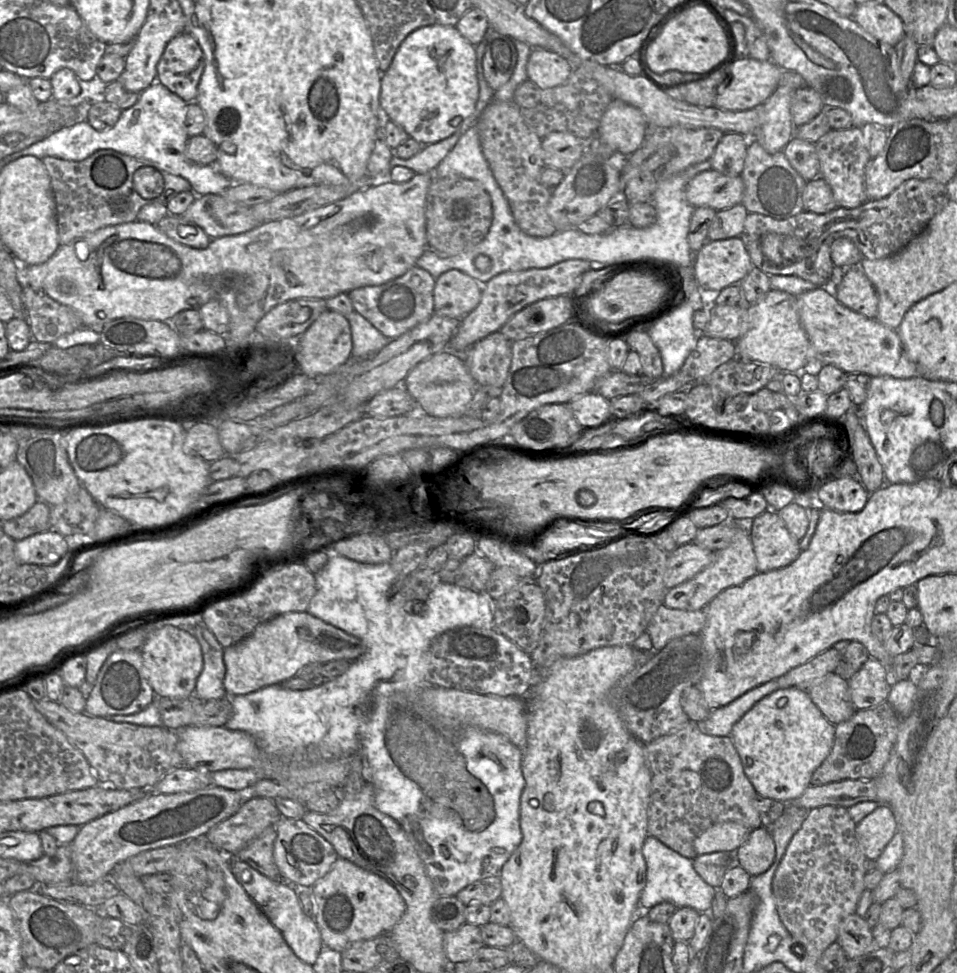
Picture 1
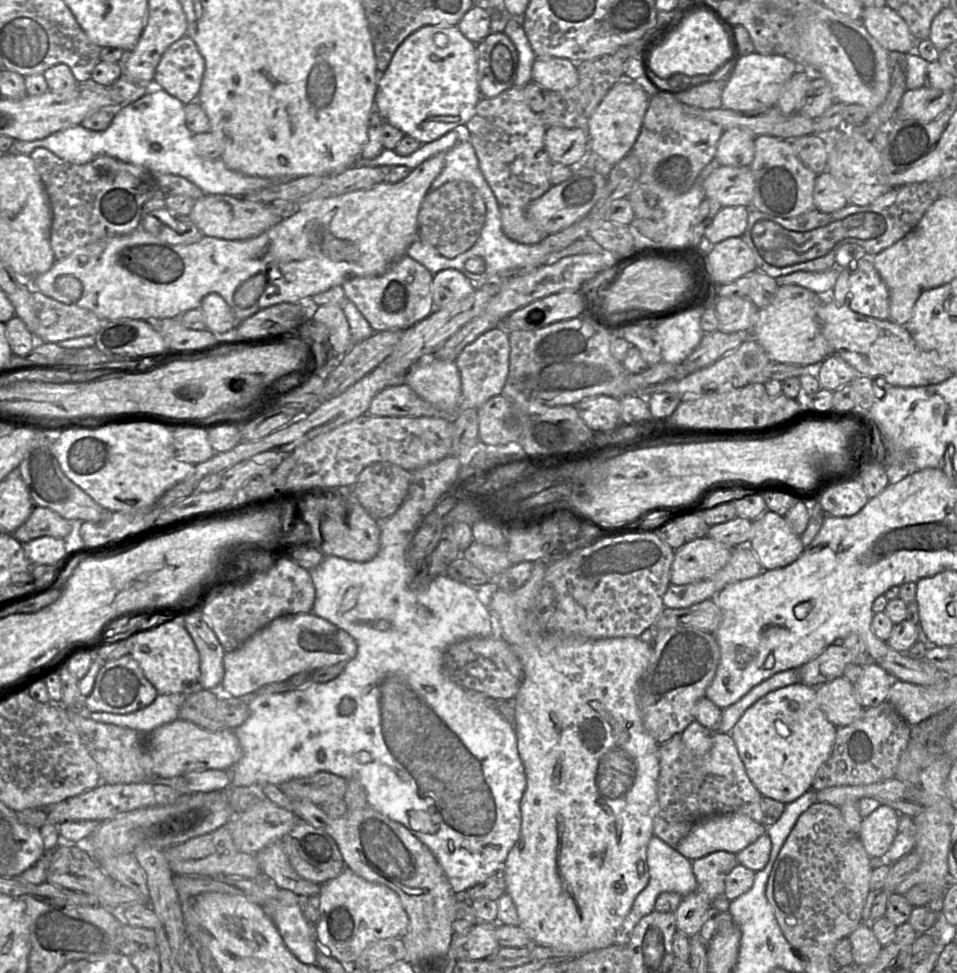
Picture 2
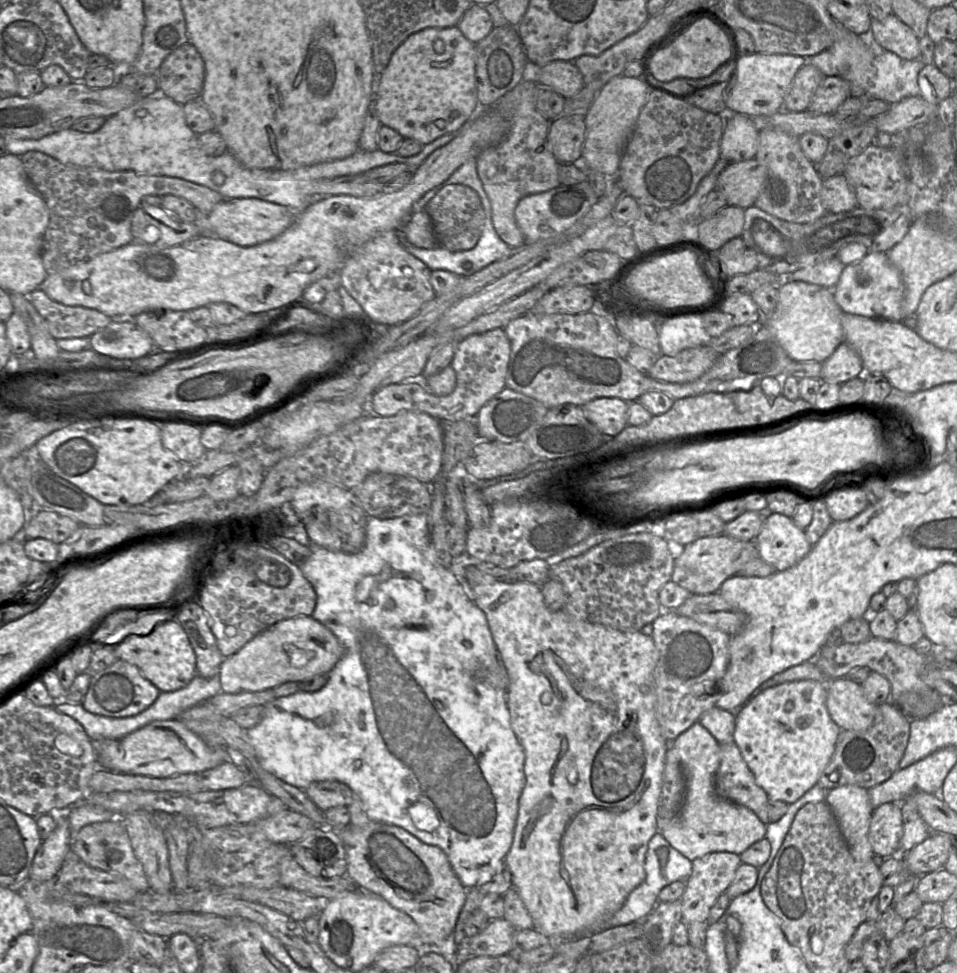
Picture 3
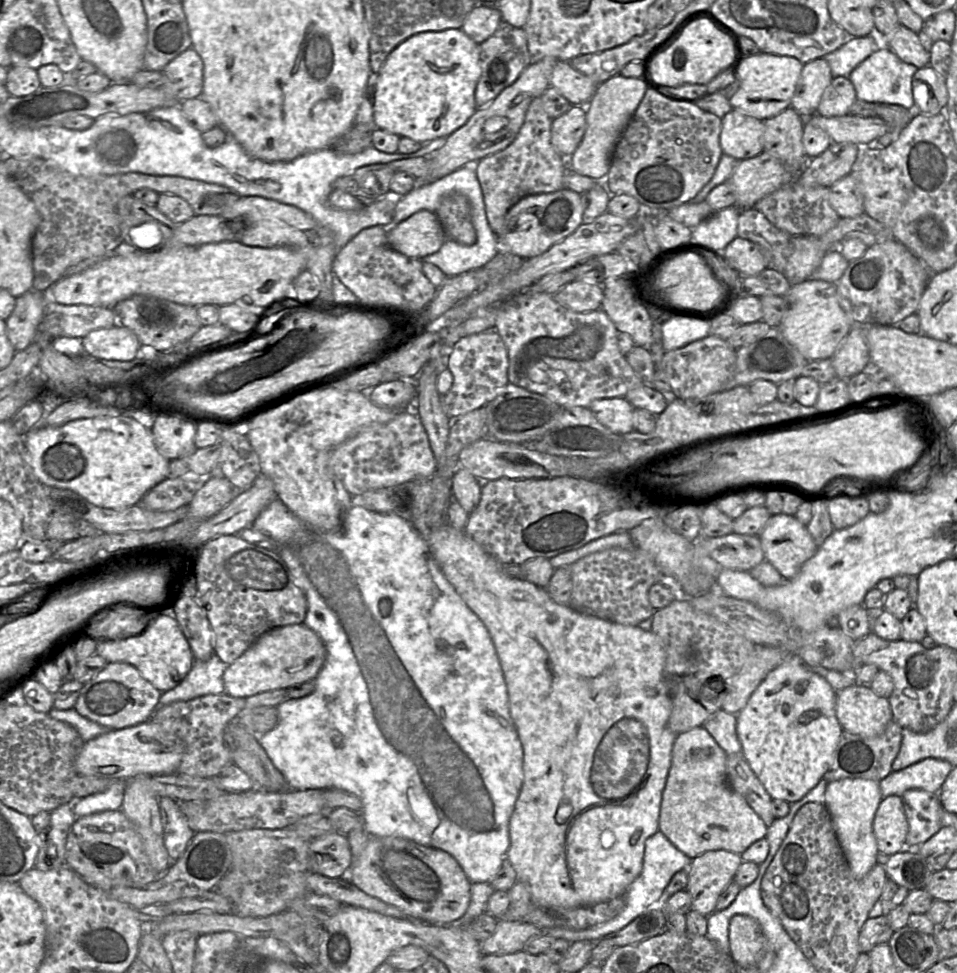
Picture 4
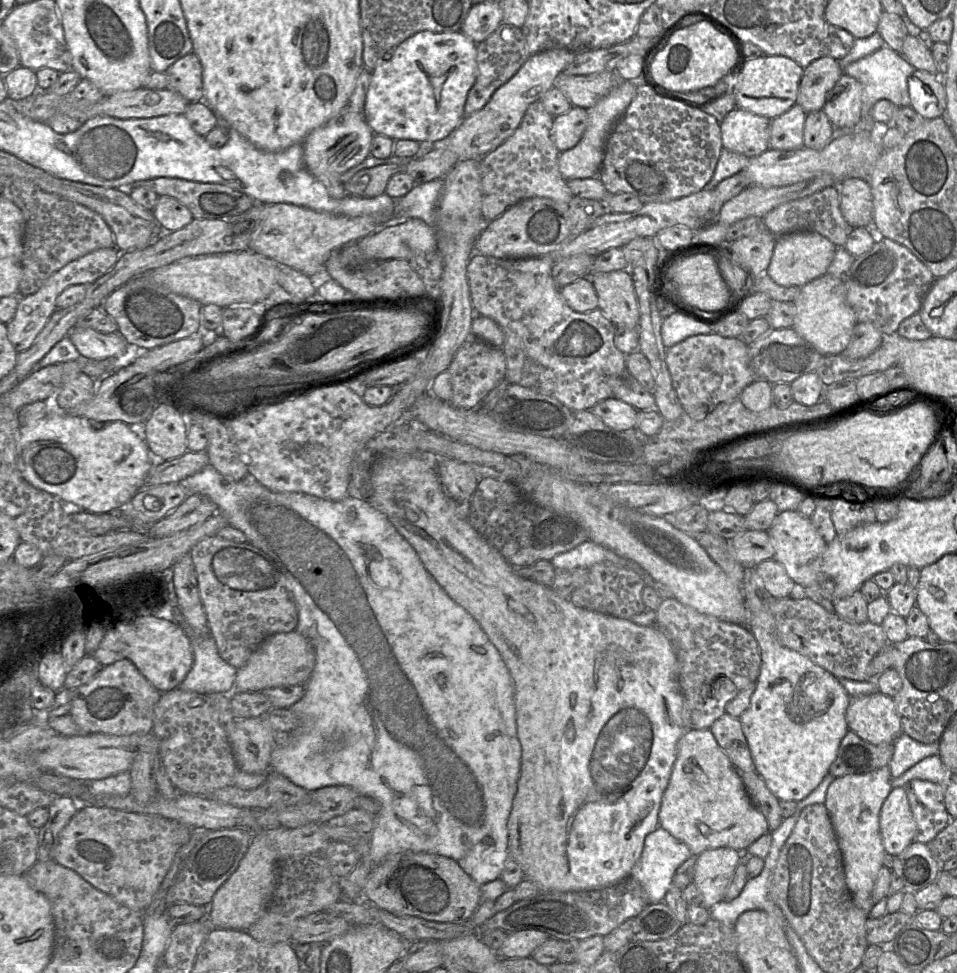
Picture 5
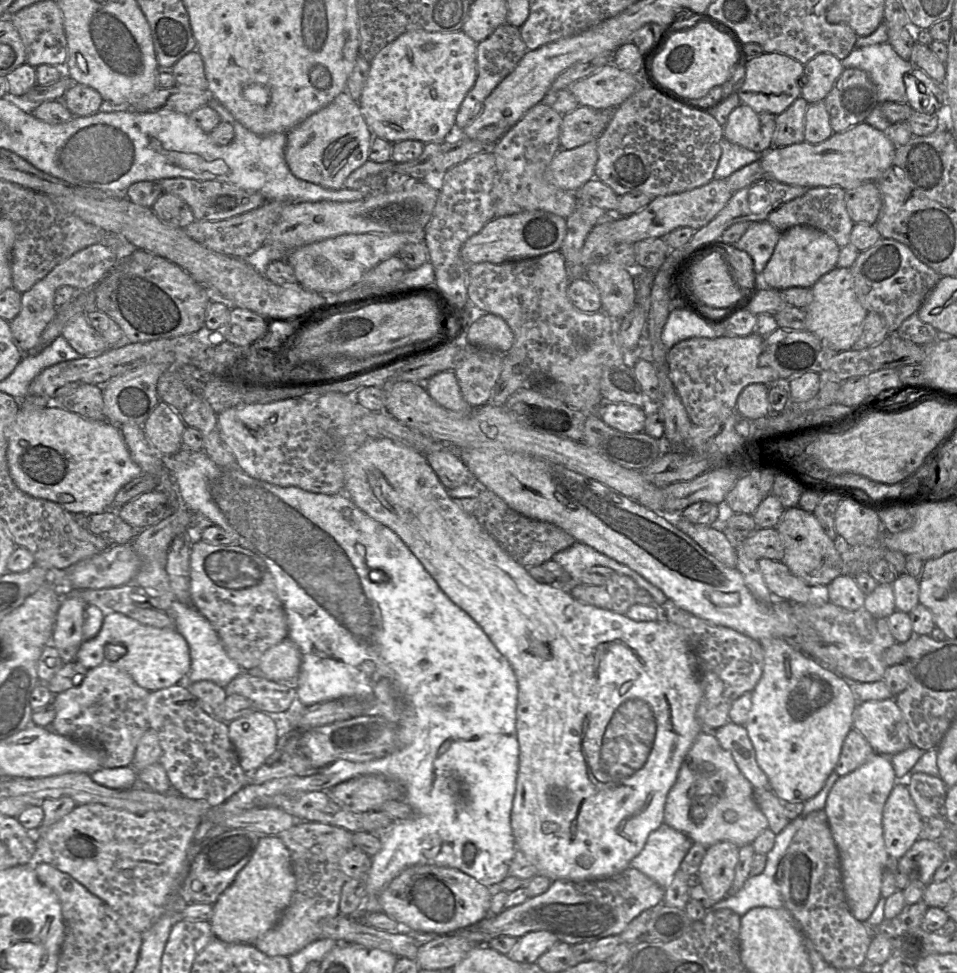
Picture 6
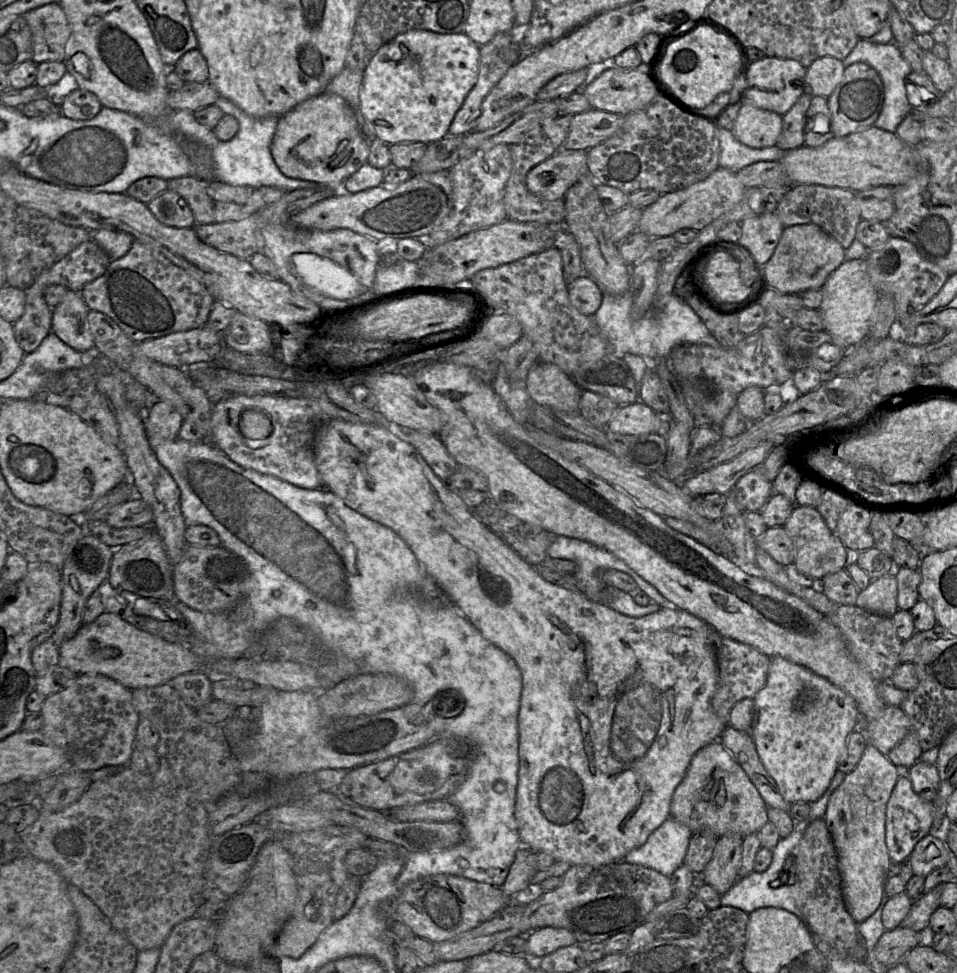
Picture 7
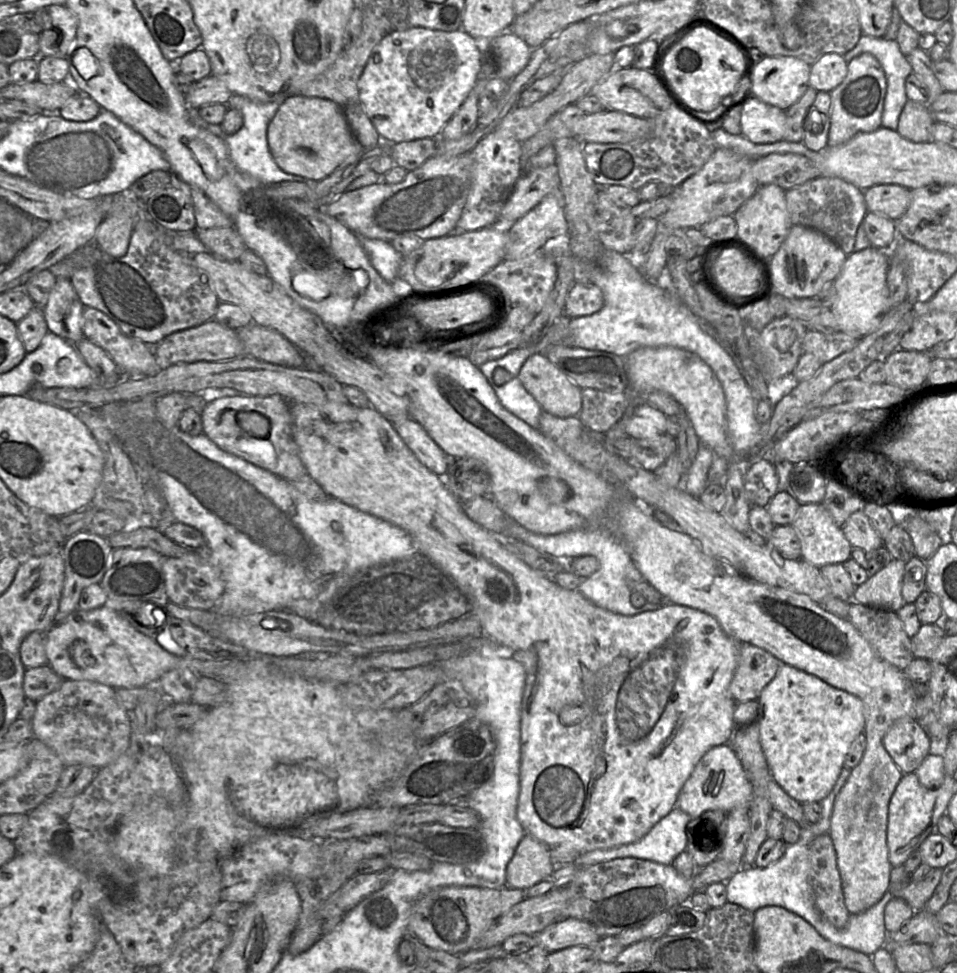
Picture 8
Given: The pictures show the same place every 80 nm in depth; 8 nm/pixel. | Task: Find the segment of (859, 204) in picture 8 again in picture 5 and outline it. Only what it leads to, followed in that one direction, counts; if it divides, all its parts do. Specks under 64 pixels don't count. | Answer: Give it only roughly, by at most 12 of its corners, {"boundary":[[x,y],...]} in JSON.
{"boundary":[[837,186],[763,217],[776,237],[813,231],[844,248],[851,231]]}

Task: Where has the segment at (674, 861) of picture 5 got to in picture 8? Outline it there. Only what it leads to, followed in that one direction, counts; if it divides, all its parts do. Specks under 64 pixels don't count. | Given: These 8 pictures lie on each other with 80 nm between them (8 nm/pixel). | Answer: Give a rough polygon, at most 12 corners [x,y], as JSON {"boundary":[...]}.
{"boundary":[[676,806],[640,840],[584,853],[585,867],[636,858],[671,865],[692,818]]}

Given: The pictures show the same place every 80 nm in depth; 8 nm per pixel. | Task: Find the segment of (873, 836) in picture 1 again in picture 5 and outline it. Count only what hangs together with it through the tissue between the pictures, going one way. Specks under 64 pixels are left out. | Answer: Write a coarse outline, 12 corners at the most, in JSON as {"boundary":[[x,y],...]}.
{"boundary":[[905,787],[880,811],[886,853],[900,855],[916,830]]}

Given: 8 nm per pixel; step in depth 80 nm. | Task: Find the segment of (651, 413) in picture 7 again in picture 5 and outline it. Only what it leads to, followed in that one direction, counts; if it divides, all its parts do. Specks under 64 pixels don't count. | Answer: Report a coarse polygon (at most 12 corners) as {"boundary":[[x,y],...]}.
{"boundary":[[614,397],[590,409],[608,427],[634,429],[639,411]]}

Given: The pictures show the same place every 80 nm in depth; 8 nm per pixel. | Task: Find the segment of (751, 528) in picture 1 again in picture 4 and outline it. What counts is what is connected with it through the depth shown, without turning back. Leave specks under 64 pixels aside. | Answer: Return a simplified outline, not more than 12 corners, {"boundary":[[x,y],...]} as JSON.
{"boundary":[[771,515],[765,560],[793,579],[819,547],[795,515]]}

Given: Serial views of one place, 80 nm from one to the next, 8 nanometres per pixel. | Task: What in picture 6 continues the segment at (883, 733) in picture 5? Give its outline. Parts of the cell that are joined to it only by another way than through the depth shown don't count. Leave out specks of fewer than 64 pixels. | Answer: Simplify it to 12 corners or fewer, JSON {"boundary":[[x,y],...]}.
{"boundary":[[895,698],[859,702],[853,728],[887,757],[913,745]]}

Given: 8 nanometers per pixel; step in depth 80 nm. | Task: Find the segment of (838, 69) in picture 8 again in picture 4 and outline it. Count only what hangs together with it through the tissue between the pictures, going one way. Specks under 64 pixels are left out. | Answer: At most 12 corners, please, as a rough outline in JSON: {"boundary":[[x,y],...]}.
{"boundary":[[824,58],[804,64],[791,107],[817,114],[832,80]]}

